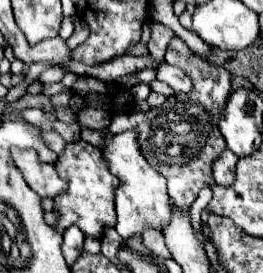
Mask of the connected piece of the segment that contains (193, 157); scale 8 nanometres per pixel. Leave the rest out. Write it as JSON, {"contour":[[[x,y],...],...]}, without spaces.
{"contour":[[[173,36],[173,40],[167,44],[165,60],[167,64],[179,66],[185,72],[189,72],[189,76],[195,82],[193,92],[171,96],[167,98],[163,106],[151,108],[147,112],[115,114],[107,130],[81,128],[81,138],[101,148],[103,140],[109,134],[115,136],[125,130],[135,130],[141,154],[157,172],[161,172],[167,178],[167,188],[169,188],[173,206],[179,210],[187,210],[195,202],[201,188],[215,184],[211,166],[227,148],[225,138],[221,136],[217,124],[219,124],[221,112],[227,106],[227,98],[231,94],[231,74],[225,68],[205,62],[201,56],[195,56],[189,50],[189,46],[177,36]]]}

